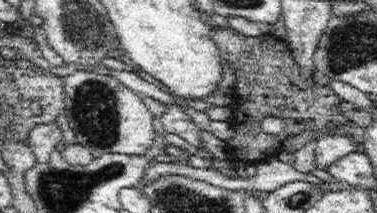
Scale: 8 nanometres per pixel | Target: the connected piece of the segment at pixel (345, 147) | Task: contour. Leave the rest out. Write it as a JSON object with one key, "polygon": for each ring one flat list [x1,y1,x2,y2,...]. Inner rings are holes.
{"polygon":[[329,134,317,139,315,149,316,167,327,171,339,158,352,151,360,150,352,137,348,135]]}

